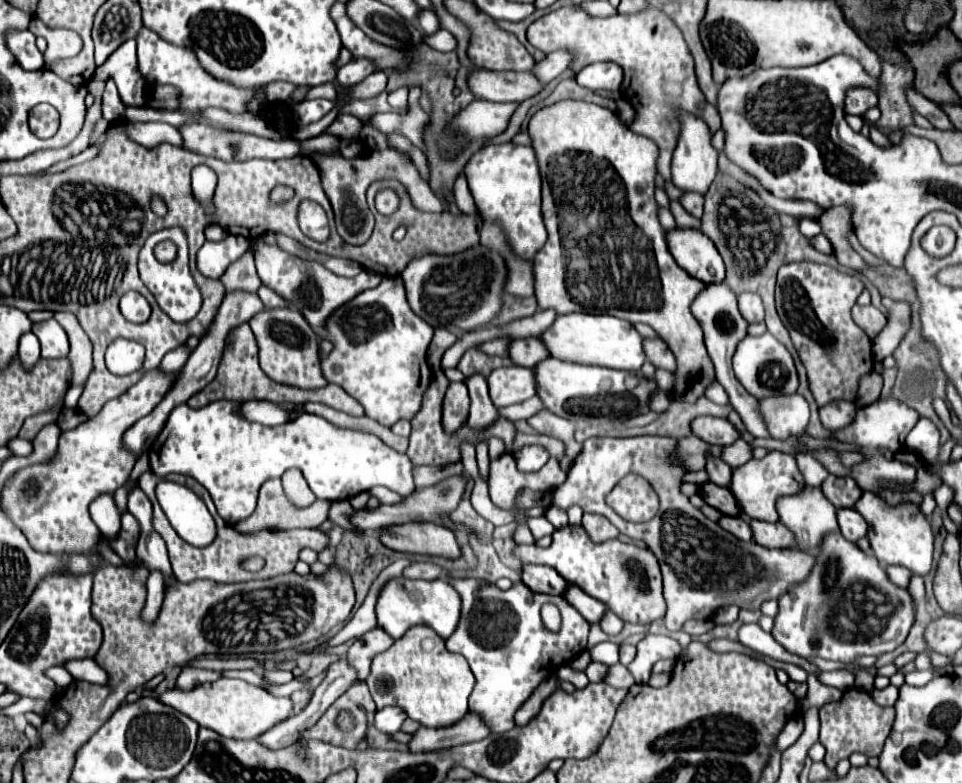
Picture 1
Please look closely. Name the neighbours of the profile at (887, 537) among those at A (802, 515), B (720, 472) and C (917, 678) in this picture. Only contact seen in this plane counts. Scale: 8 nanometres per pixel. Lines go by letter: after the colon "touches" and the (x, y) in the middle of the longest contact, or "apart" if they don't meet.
A: apart
B: apart
C: apart

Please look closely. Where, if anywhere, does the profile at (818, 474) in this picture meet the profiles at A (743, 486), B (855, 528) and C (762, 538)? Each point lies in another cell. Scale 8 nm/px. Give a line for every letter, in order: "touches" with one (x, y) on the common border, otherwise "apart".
A: touches (800, 469)
B: apart
C: apart

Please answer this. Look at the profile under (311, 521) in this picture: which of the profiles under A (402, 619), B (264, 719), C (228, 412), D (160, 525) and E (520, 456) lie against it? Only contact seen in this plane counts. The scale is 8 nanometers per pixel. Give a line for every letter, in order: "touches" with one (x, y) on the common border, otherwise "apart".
A: apart
B: apart
C: touches (256, 501)
D: touches (295, 528)
E: apart

